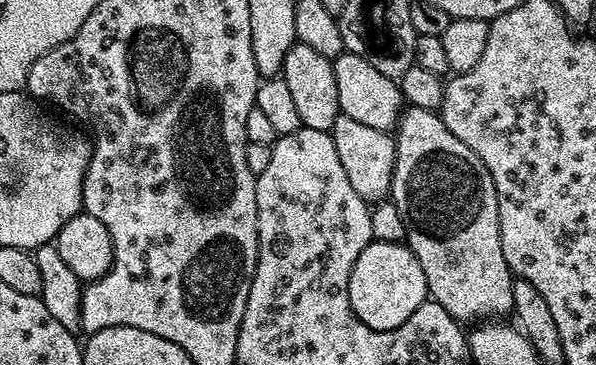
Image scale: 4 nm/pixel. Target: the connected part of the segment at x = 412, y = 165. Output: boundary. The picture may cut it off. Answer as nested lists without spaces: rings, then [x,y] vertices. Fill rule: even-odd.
[[[408,106],[399,116],[395,141],[395,164],[391,182],[390,202],[397,205],[407,230],[406,246],[411,248],[425,273],[428,296],[454,319],[491,319],[494,315],[510,316],[513,311],[511,267],[501,253],[499,236],[499,194],[489,177],[489,169],[469,149],[457,141],[434,110]]]

